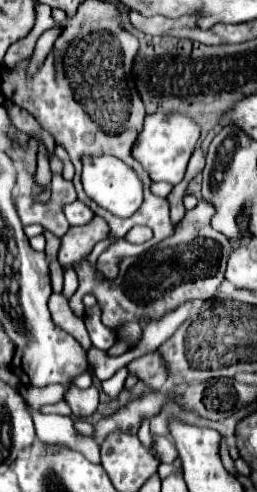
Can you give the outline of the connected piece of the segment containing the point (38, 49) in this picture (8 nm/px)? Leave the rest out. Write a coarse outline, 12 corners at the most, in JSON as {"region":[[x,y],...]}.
{"region":[[57,29],[45,31],[35,45],[29,59],[29,77],[43,63],[47,53],[53,49]]}

